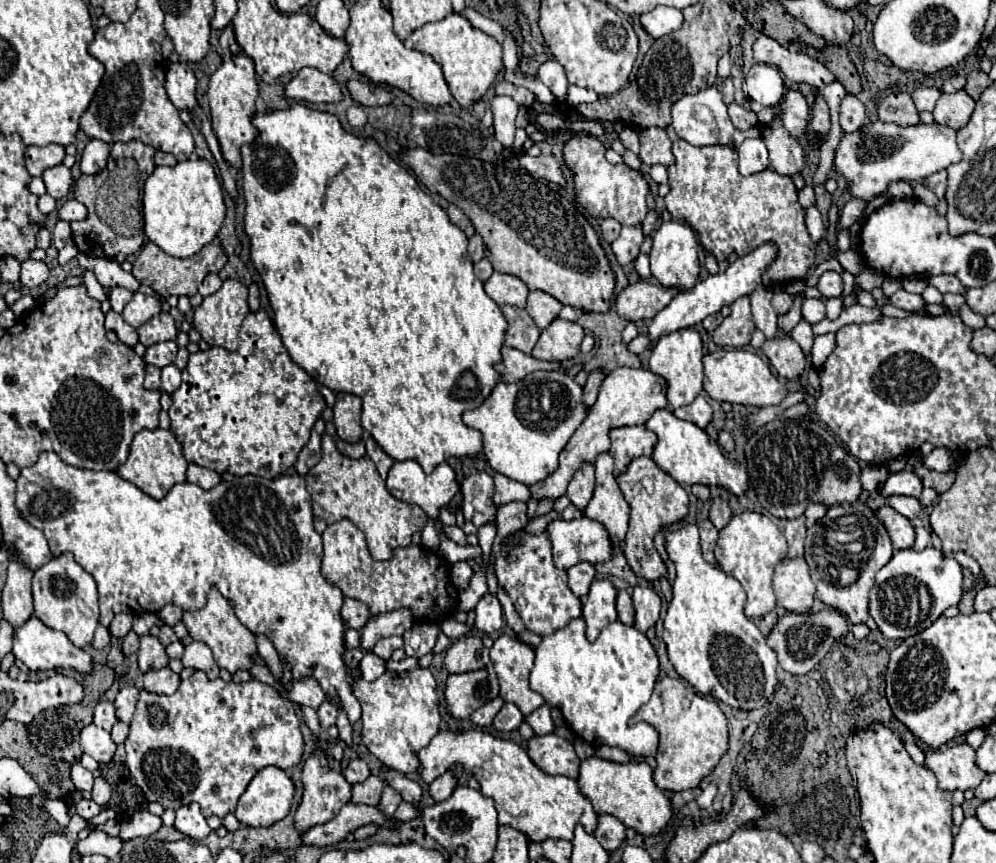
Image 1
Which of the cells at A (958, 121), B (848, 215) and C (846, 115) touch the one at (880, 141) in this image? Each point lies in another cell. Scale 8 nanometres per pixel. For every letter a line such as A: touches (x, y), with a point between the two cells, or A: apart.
A: touches (946, 126)
B: touches (861, 198)
C: touches (855, 130)

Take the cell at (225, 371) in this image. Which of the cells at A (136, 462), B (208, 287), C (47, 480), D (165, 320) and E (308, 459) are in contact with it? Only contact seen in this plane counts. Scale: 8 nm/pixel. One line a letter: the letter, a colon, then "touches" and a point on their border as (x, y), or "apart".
A: touches (181, 445)
B: apart
C: touches (258, 475)
D: apart
E: touches (307, 441)

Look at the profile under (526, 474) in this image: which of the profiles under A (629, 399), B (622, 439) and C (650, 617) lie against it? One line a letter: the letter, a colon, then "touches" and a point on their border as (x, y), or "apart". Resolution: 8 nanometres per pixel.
A: touches (561, 451)
B: apart
C: apart

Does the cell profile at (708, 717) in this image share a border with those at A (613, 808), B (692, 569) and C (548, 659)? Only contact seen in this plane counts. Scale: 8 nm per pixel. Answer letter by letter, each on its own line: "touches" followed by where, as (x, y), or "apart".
A: touches (657, 785)
B: touches (697, 691)
C: touches (657, 732)

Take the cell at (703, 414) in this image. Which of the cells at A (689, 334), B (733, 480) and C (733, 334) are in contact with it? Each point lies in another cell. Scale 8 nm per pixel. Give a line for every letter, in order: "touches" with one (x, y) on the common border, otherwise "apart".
A: touches (687, 404)
B: touches (688, 420)
C: apart

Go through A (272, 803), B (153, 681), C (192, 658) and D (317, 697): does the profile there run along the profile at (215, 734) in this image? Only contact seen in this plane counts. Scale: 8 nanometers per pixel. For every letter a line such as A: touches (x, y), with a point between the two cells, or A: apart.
A: touches (253, 777)
B: touches (161, 694)
C: touches (206, 674)
D: touches (291, 700)

